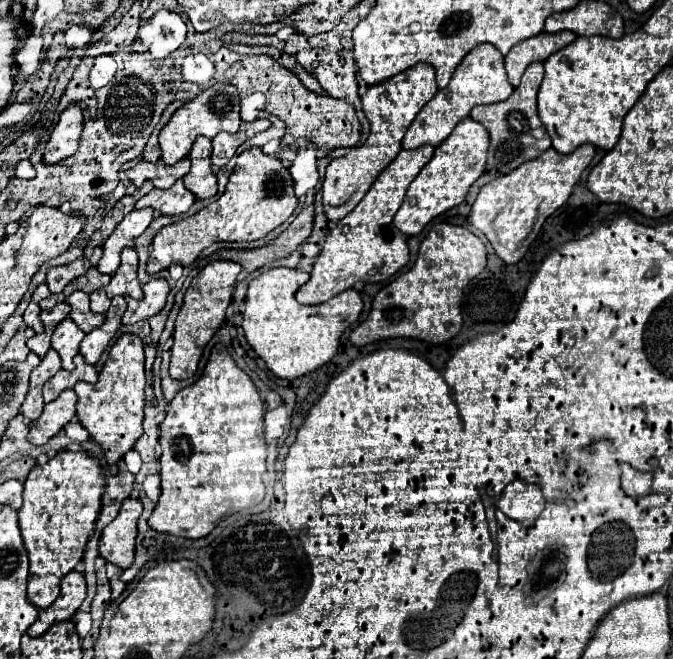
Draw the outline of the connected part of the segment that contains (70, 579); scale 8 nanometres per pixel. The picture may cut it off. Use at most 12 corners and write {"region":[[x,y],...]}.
{"region":[[82,573],[62,579],[58,599],[38,613],[30,637],[68,621],[86,597]]}

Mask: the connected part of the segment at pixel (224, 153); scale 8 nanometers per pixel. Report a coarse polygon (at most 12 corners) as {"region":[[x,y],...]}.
{"region":[[268,119],[242,123],[212,139],[212,165],[224,167],[236,149],[270,127]]}

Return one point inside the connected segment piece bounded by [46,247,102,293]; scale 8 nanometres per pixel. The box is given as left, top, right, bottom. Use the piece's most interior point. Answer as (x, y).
(59, 277)

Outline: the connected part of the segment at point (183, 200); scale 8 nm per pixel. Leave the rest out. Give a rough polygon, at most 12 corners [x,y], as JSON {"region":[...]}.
{"region":[[176,181],[166,191],[152,189],[136,209],[182,215],[196,197]]}

